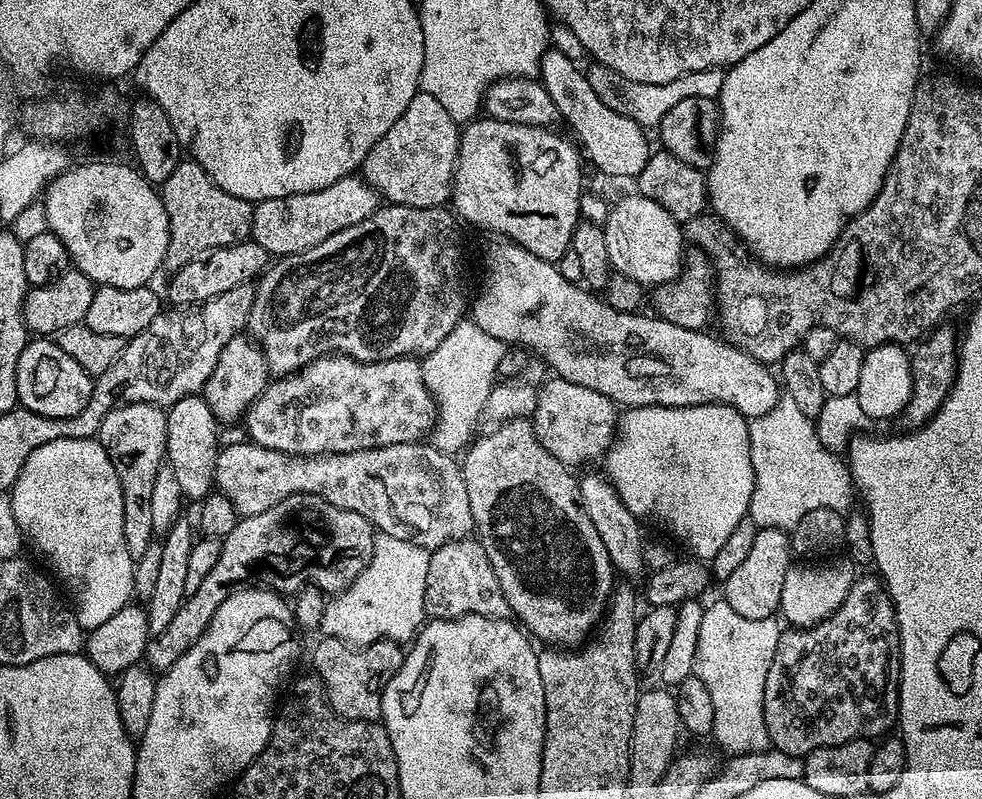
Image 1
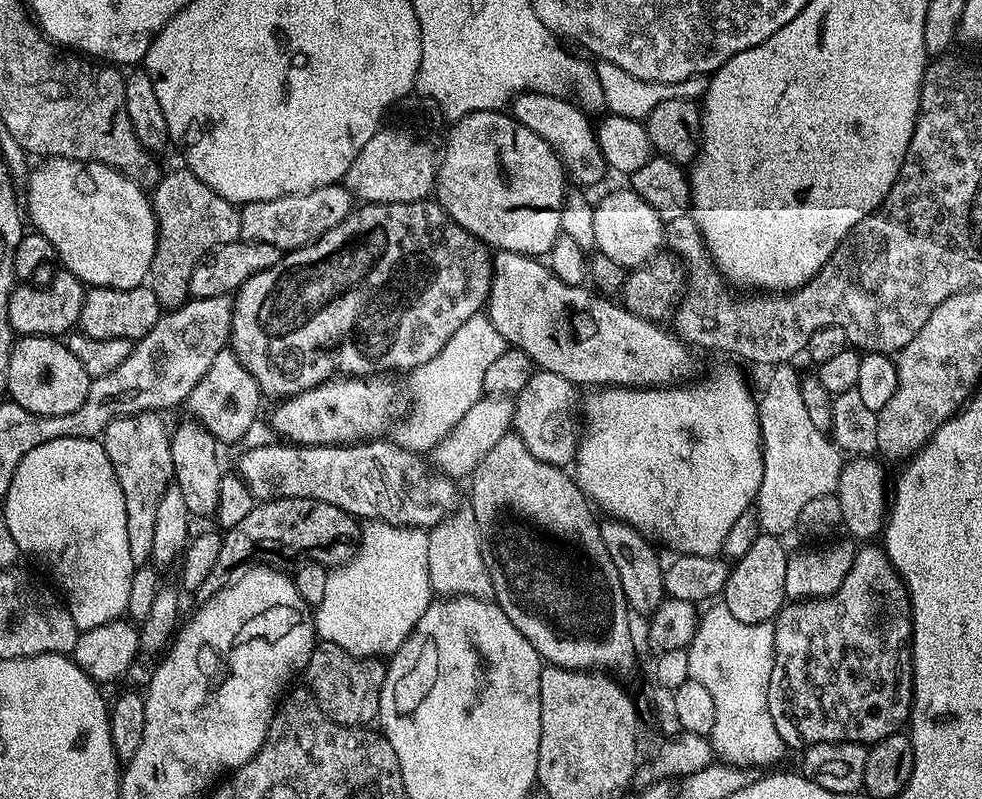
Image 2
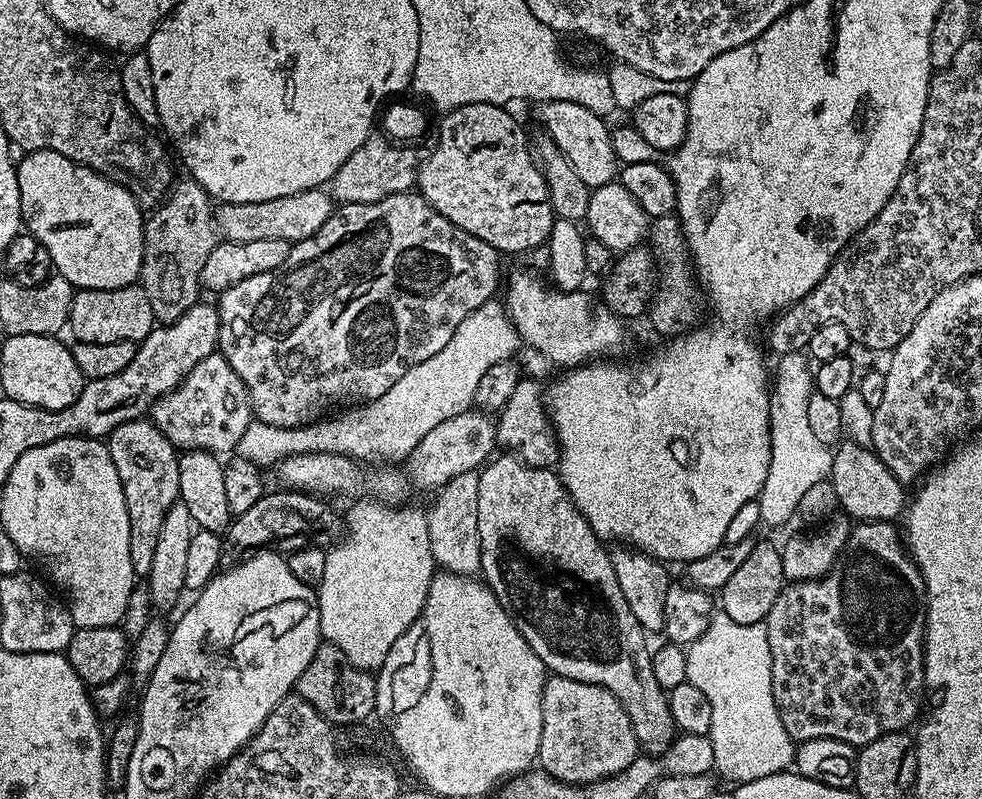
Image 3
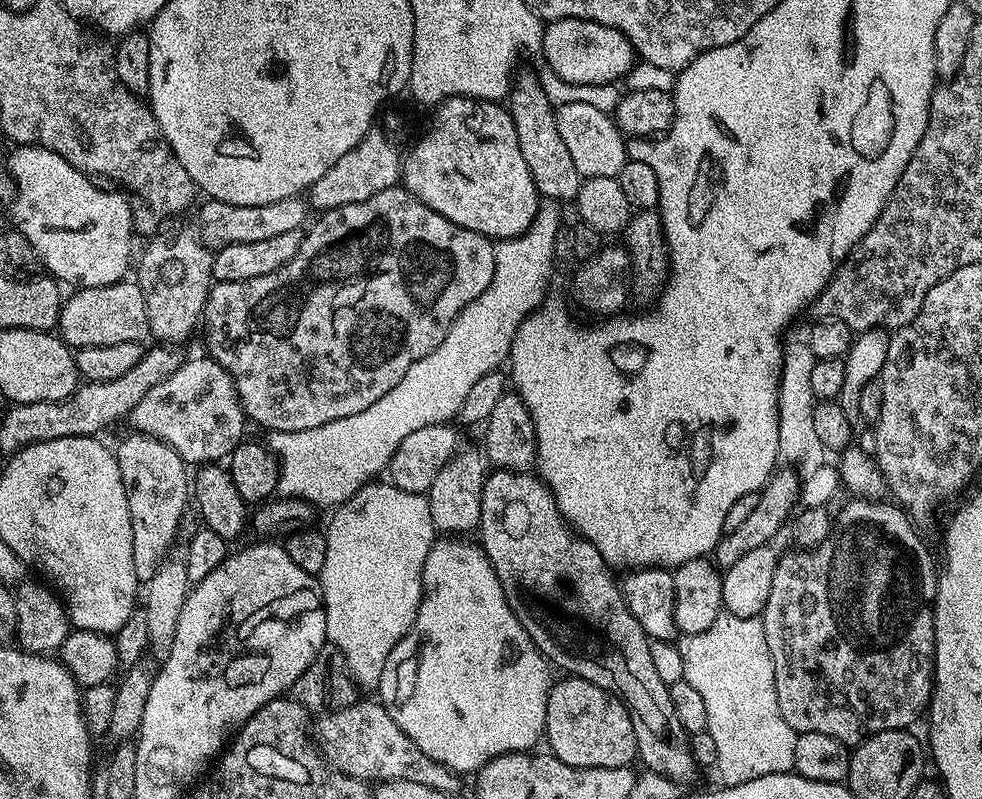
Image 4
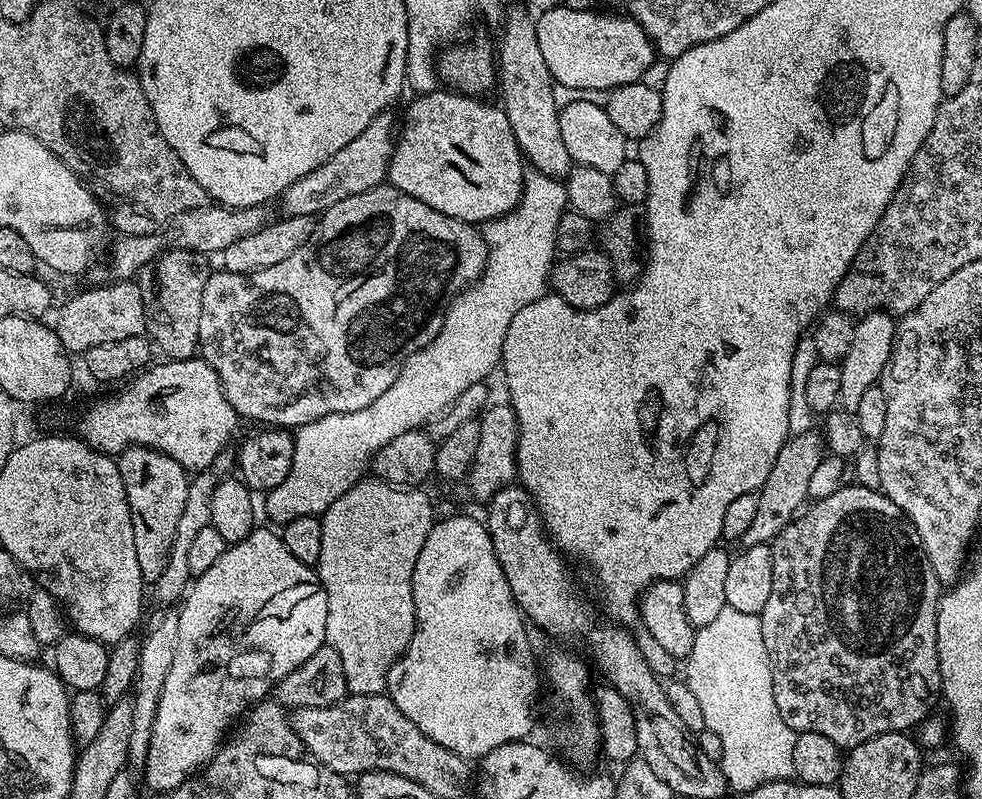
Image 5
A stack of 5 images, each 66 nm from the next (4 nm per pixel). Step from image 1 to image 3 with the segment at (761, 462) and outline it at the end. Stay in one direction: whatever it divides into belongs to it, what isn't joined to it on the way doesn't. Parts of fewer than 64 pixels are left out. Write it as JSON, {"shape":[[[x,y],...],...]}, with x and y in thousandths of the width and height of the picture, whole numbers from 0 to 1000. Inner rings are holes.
{"shape":[[[801,441],[791,449],[783,487],[785,578],[772,622],[774,650],[781,658],[794,658],[814,640],[821,615],[847,591],[848,564],[830,547],[824,529],[823,507],[830,491],[830,464],[818,441]]]}

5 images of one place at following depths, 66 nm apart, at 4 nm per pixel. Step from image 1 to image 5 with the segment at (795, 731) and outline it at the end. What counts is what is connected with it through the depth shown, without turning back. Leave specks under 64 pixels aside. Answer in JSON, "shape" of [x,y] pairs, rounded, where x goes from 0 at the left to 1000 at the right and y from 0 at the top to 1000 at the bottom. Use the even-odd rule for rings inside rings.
{"shape":[[[860,605],[853,613],[849,613],[849,618],[845,618],[836,626],[827,626],[812,645],[810,651],[805,651],[799,661],[786,677],[784,685],[786,688],[786,702],[788,703],[788,733],[784,733],[784,750],[781,751],[780,758],[773,768],[776,778],[776,804],[780,804],[780,819],[784,819],[784,829],[786,830],[786,852],[788,854],[788,879],[792,884],[792,894],[796,894],[796,904],[800,904],[800,909],[804,909],[812,919],[817,916],[828,916],[829,919],[838,919],[840,924],[845,924],[845,929],[852,931],[857,939],[863,939],[874,934],[878,929],[882,929],[886,924],[890,924],[894,919],[902,919],[903,916],[925,916],[941,905],[945,900],[949,886],[958,875],[957,864],[957,830],[955,829],[955,809],[953,807],[953,766],[957,761],[957,748],[959,745],[959,733],[955,728],[955,723],[951,718],[951,713],[947,708],[947,698],[943,698],[943,688],[939,683],[939,673],[935,673],[935,663],[927,653],[927,648],[922,646],[913,631],[906,628],[906,623],[901,621],[899,616],[891,610],[879,611],[876,606]]]}

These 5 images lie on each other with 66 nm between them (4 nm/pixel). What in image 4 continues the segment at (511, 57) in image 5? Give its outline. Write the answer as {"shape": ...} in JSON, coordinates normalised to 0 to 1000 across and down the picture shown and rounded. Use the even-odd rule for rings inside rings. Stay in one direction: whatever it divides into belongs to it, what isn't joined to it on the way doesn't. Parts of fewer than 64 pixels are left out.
{"shape":[[[526,94],[516,121],[515,134],[521,141],[523,163],[527,163],[527,183],[532,183],[532,198],[536,198],[536,208],[540,208],[546,237],[553,247],[566,253],[586,252],[593,223],[589,218],[589,208],[585,208],[580,193],[576,189],[576,178],[572,178],[572,168],[568,168],[566,135],[549,99],[545,94]]]}

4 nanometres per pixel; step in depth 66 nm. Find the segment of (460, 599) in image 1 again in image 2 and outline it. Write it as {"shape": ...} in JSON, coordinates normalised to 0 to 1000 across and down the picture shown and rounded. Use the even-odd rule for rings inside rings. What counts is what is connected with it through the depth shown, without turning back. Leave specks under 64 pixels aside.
{"shape":[[[468,633],[436,666],[436,722],[440,730],[440,740],[448,748],[465,746],[484,746],[497,748],[501,746],[499,718],[495,713],[495,703],[491,698],[491,678],[485,662],[485,650],[480,635]]]}

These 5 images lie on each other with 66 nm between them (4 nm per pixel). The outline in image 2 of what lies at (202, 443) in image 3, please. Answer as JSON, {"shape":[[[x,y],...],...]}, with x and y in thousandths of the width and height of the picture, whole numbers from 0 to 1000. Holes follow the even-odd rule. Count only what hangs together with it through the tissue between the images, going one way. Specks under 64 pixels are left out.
{"shape":[[[225,443],[214,458],[214,463],[206,468],[206,478],[193,488],[189,512],[191,511],[190,519],[197,526],[203,526],[225,557],[239,557],[246,551],[257,526],[266,519],[265,501],[267,502],[267,492],[263,478],[257,476],[255,463],[251,463],[251,458],[246,458],[243,451]]]}

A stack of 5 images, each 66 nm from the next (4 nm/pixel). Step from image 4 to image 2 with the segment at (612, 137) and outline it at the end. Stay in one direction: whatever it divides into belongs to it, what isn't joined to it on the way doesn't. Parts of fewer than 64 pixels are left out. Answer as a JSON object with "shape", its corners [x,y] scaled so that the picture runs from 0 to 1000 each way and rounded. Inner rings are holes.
{"shape":[[[531,115],[529,120],[521,121],[519,143],[532,153],[536,163],[544,163],[548,173],[560,178],[581,224],[584,220],[591,230],[607,230],[618,218],[621,202],[615,195],[613,178],[607,171],[604,151],[599,151],[600,141],[581,124],[574,124],[573,119],[561,120],[555,115]]]}

